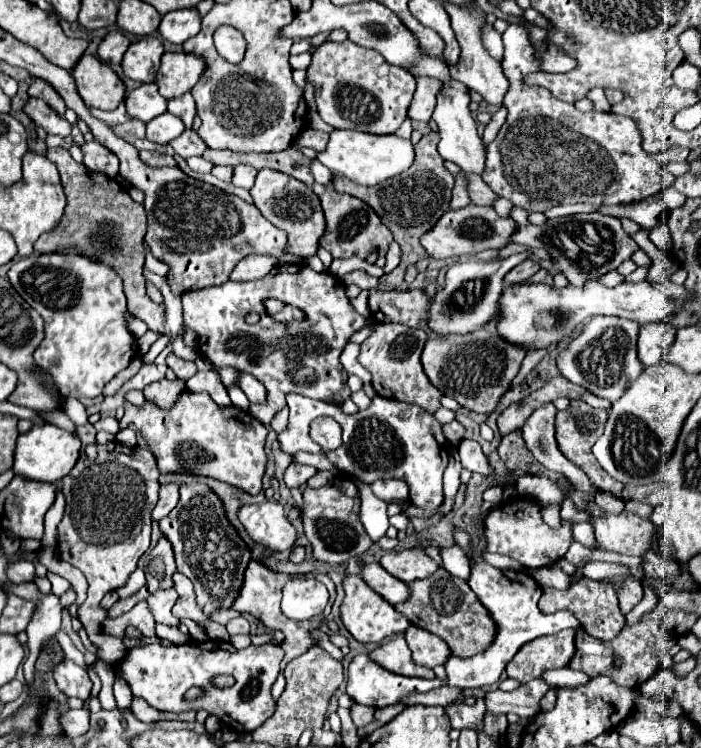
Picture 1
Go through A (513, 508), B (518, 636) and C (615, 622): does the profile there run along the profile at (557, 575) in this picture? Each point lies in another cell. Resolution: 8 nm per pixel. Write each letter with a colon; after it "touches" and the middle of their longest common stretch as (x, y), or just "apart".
A: touches (541, 567)
B: touches (534, 579)
C: touches (558, 588)

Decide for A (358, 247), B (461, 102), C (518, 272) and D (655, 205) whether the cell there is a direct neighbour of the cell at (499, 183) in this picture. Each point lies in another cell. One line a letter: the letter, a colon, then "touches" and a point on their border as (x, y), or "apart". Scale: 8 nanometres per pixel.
A: apart
B: touches (485, 161)
C: apart
D: touches (631, 202)

